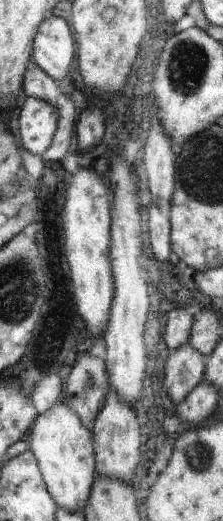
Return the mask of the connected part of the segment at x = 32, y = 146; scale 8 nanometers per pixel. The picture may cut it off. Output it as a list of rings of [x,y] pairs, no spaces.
[[[27,97],[19,116],[19,136],[25,150],[42,154],[52,145],[58,127],[58,107],[37,97]]]

